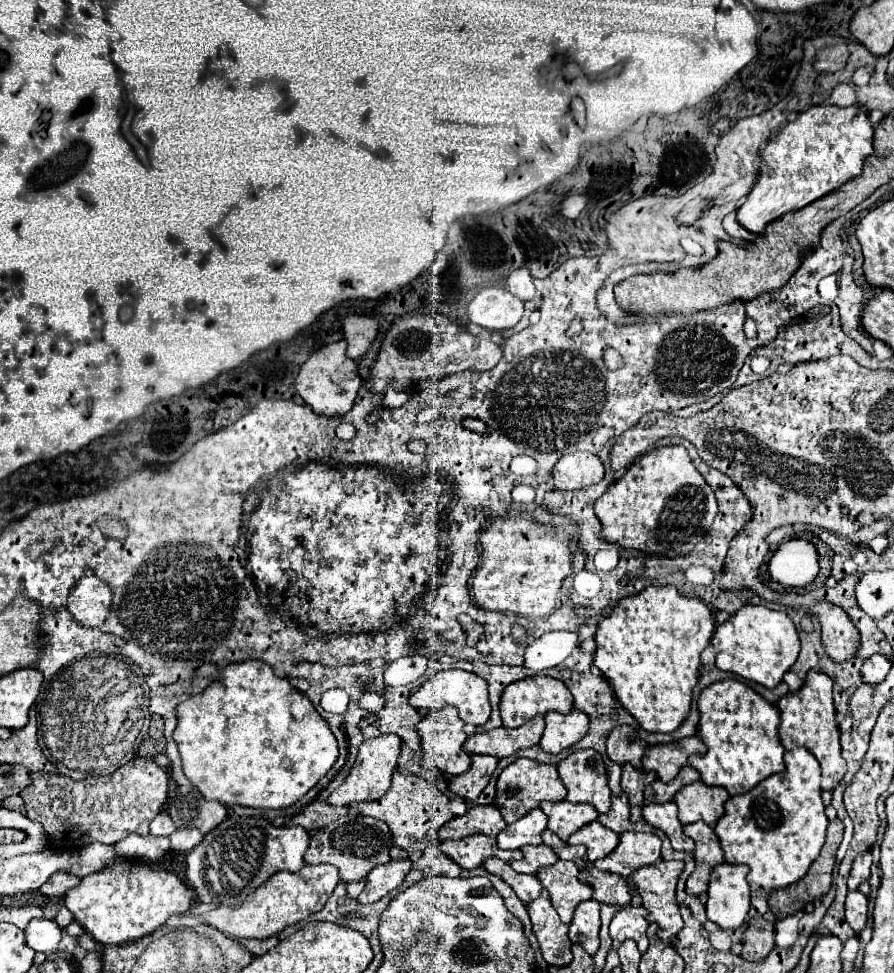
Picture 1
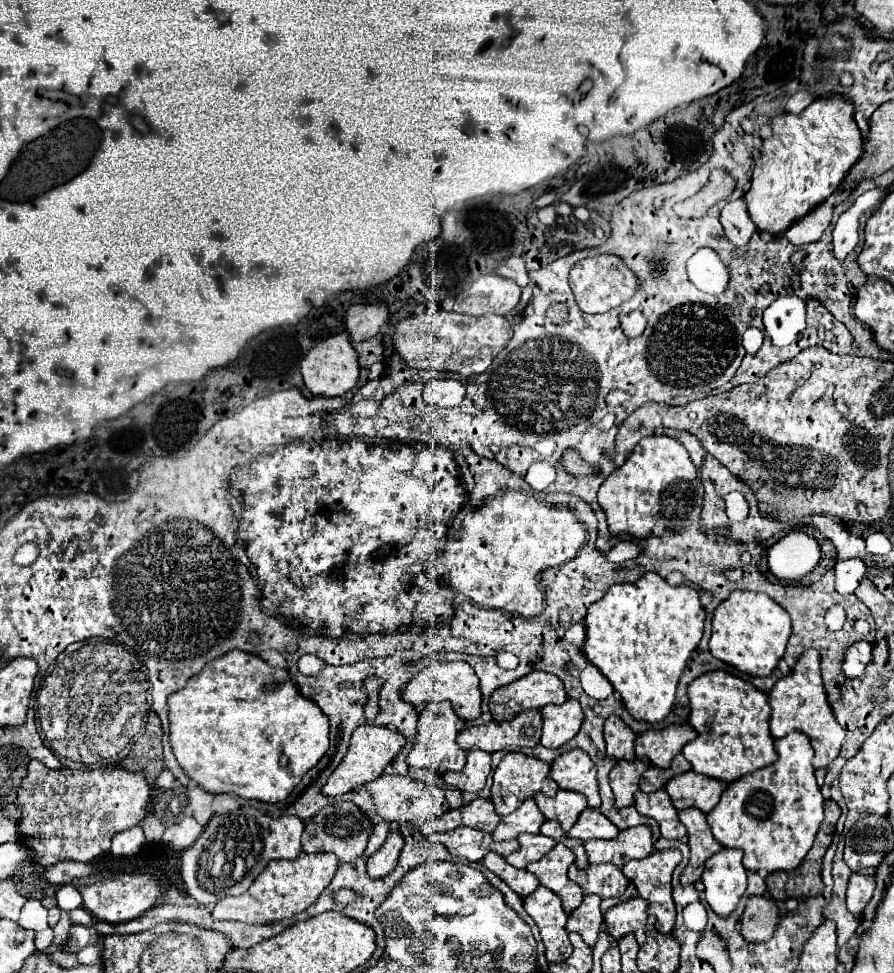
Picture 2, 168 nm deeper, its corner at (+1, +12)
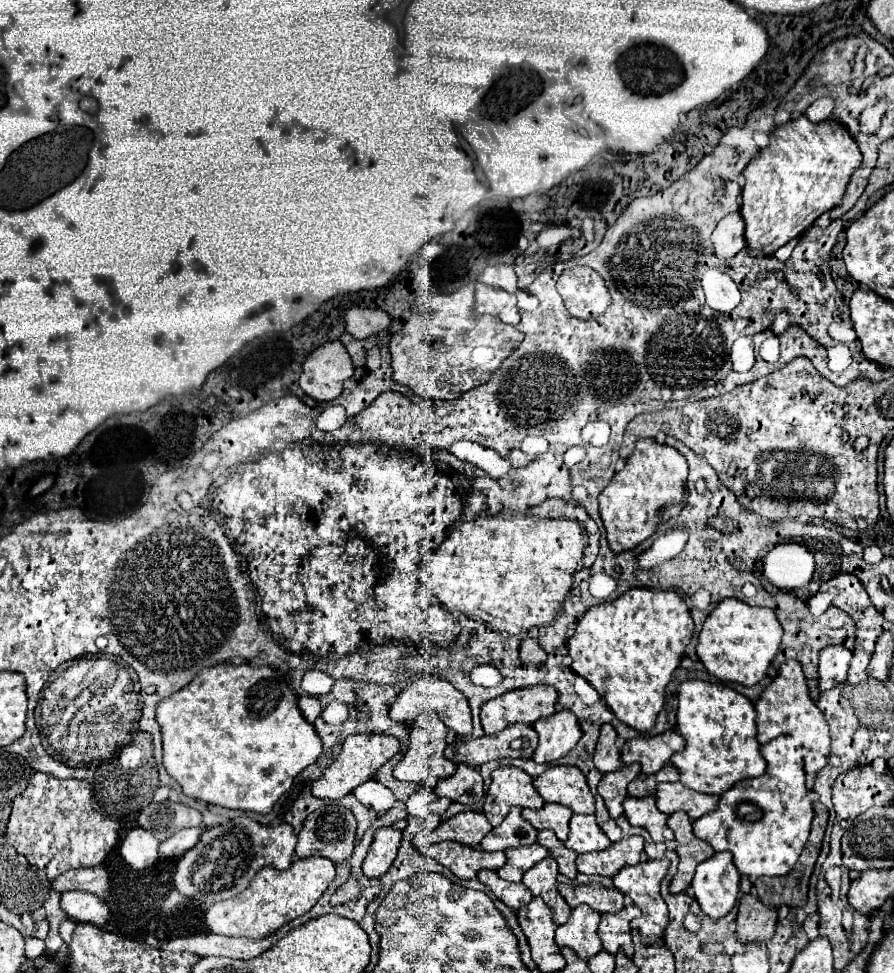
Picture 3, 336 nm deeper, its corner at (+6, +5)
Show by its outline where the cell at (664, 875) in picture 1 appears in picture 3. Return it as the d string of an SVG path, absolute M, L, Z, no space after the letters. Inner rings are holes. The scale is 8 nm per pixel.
M646 860L646 862L640 862L640 864L636 864L636 866L626 866L626 868L622 868L622 870L612 878L614 888L620 890L622 894L630 896L632 902L642 910L642 916L634 918L634 920L630 922L630 926L632 926L632 930L638 930L638 932L640 932L640 938L642 938L642 942L646 942L646 944L658 944L658 942L662 940L662 932L664 932L664 928L666 928L666 924L668 924L668 908L666 908L666 904L664 904L664 900L662 900L662 896L660 896L660 882L662 882L662 878L666 876L668 866L670 866L668 860Z

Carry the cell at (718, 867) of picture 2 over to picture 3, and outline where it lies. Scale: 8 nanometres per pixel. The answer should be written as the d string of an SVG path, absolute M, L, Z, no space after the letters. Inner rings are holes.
M718 852L696 868L692 888L702 912L710 918L726 916L740 892L740 874L732 864L730 852Z

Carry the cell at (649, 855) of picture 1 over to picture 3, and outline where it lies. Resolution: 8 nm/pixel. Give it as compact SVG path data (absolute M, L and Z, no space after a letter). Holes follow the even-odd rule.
M630 836L630 838L624 838L620 842L610 844L606 850L592 852L592 854L580 854L576 858L576 866L578 866L580 874L612 878L624 866L638 864L642 848L644 848L644 838Z

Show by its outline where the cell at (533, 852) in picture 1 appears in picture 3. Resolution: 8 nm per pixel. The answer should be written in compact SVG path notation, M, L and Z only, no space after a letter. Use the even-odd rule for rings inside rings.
M530 844L530 846L518 846L518 848L508 848L504 850L506 854L506 864L500 868L500 876L508 882L520 882L522 874L532 868L536 862L544 860L550 852L540 846L540 844Z

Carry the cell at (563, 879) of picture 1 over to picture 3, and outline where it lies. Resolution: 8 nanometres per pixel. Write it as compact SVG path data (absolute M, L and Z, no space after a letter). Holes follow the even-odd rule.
M548 856L540 864L534 864L528 872L524 872L522 884L532 892L532 896L540 896L552 908L552 920L556 924L564 924L572 910L568 908L568 904L564 904L564 898L556 890L556 876L558 864L552 856Z

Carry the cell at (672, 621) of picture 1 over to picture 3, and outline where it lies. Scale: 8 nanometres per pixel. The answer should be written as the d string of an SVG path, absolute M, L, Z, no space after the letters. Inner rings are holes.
M632 588L632 590L624 592L622 596L618 596L618 598L612 600L612 602L602 602L602 604L598 604L598 606L592 606L592 608L584 614L584 618L578 622L578 626L576 626L576 630L574 630L574 636L572 636L572 638L568 640L568 644L566 644L566 646L568 646L568 656L572 658L570 668L572 668L572 672L576 672L578 676L582 676L582 678L606 700L608 708L614 712L614 716L616 716L620 722L632 726L632 728L638 730L638 732L648 732L648 730L656 724L656 716L658 716L658 712L662 710L662 704L664 704L666 684L670 682L672 672L680 666L680 660L682 660L684 650L686 650L686 646L688 646L688 642L690 642L690 638L692 638L692 632L694 632L694 622L692 622L690 610L688 610L686 602L684 602L674 590L658 590L658 592L652 592L652 590L648 590L648 588Z

